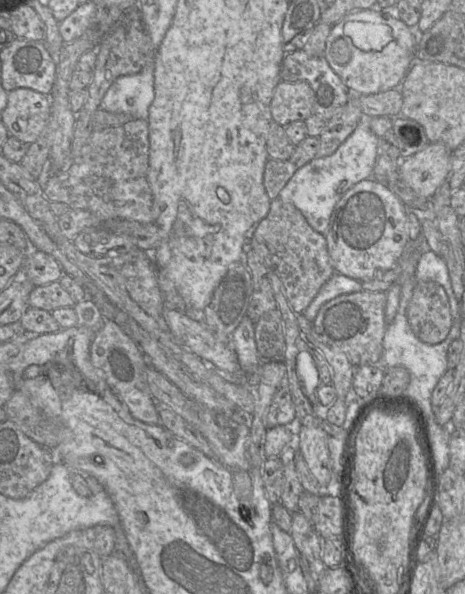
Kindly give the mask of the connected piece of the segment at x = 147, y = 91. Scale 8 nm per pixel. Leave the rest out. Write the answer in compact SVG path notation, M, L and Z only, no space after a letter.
M153 60L139 73L118 77L106 91L99 108L147 120L155 94L154 67Z

